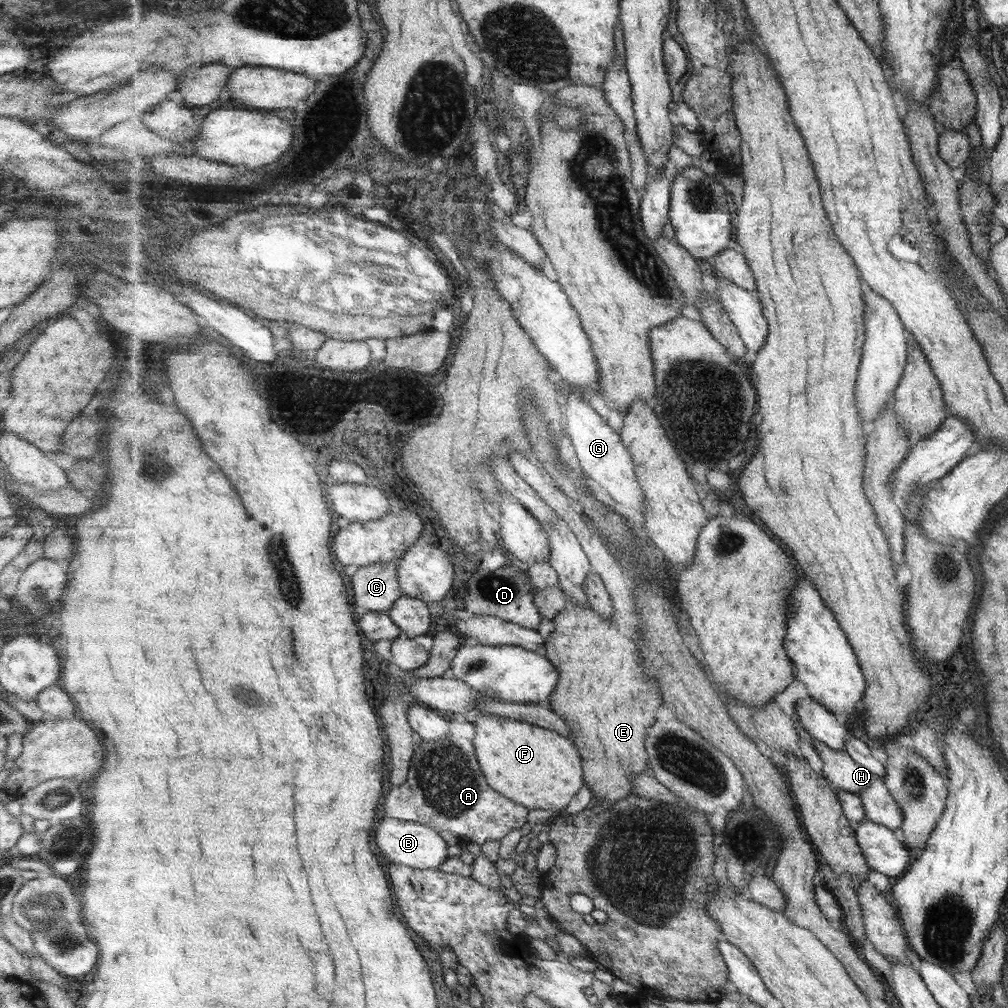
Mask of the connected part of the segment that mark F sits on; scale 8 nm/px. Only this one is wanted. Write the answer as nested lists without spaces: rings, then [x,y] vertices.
[[[485,715],[477,719],[476,755],[491,788],[527,808],[562,813],[586,785],[584,760],[575,744],[542,726],[514,718]]]

